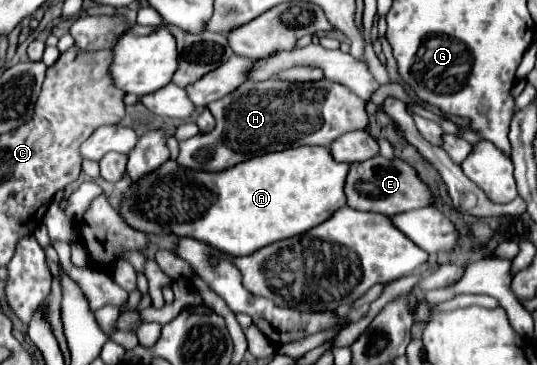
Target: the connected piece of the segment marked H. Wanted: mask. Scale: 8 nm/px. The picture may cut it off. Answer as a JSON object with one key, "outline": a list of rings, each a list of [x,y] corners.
{"outline":[[[327,78],[315,82],[285,82],[285,80],[245,80],[235,92],[207,106],[215,118],[215,128],[179,142],[177,162],[207,172],[221,172],[253,156],[267,152],[297,148],[297,146],[329,146],[335,138],[351,130],[367,126],[365,102],[347,86]]]}

